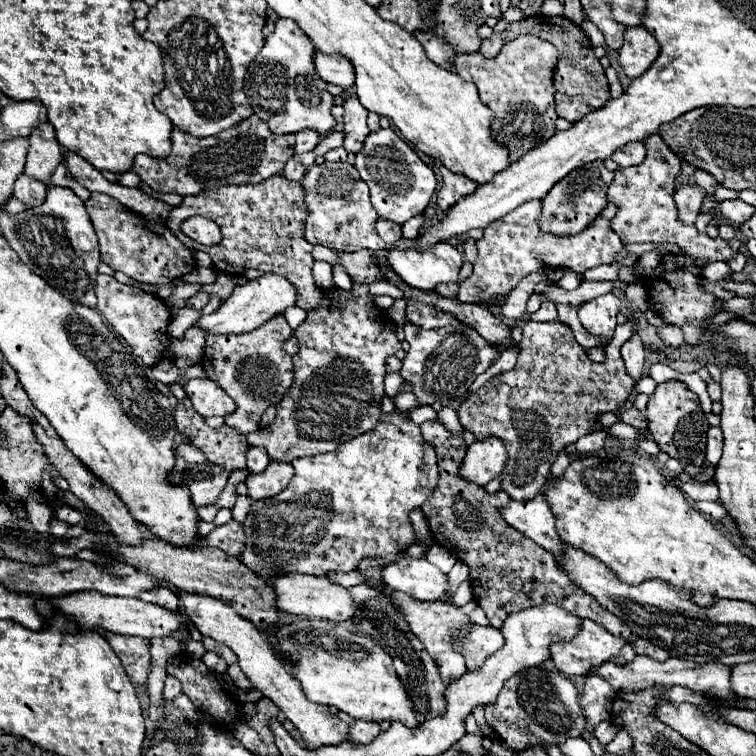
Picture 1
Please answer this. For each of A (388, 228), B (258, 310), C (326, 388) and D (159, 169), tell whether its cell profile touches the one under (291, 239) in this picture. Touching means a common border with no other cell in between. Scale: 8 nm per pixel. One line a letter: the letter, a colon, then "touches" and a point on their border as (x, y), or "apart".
A: apart
B: touches (287, 280)
C: touches (317, 303)
D: touches (232, 184)

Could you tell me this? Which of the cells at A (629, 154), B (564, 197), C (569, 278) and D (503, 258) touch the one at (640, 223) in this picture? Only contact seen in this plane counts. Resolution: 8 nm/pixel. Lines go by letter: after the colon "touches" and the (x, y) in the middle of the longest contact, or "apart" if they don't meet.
A: touches (639, 163)
B: touches (606, 193)
C: apart
D: touches (610, 224)

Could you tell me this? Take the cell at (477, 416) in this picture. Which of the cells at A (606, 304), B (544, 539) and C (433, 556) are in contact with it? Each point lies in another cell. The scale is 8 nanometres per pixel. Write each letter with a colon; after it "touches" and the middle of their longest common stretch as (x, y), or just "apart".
A: touches (612, 336)
B: touches (529, 499)
C: apart

